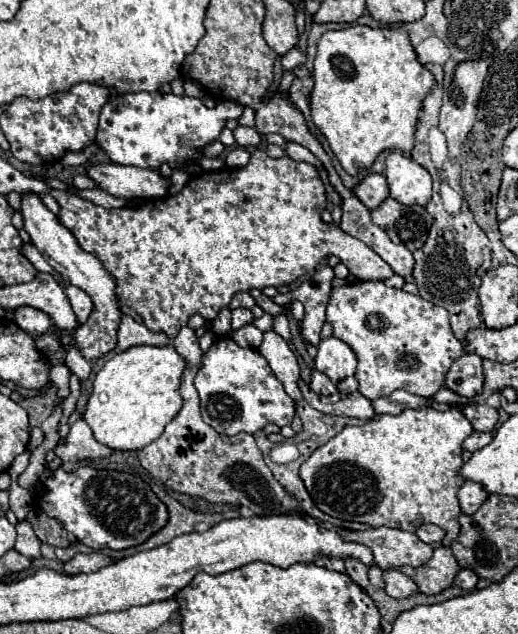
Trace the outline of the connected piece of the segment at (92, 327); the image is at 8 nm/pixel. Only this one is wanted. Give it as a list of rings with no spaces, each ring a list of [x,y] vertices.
[[[24,193],[22,195],[20,213],[22,213],[22,219],[24,219],[26,233],[30,235],[36,249],[46,257],[46,261],[62,277],[68,277],[72,285],[84,289],[94,301],[94,311],[90,313],[88,321],[84,323],[84,327],[76,329],[76,347],[78,347],[78,351],[88,361],[94,361],[94,359],[106,355],[108,351],[112,351],[116,347],[116,331],[118,331],[120,315],[122,315],[116,293],[114,293],[116,283],[114,283],[112,275],[102,267],[102,263],[94,255],[86,253],[76,243],[76,237],[72,235],[72,231],[60,223],[60,219],[42,203],[42,199],[36,193]]]

